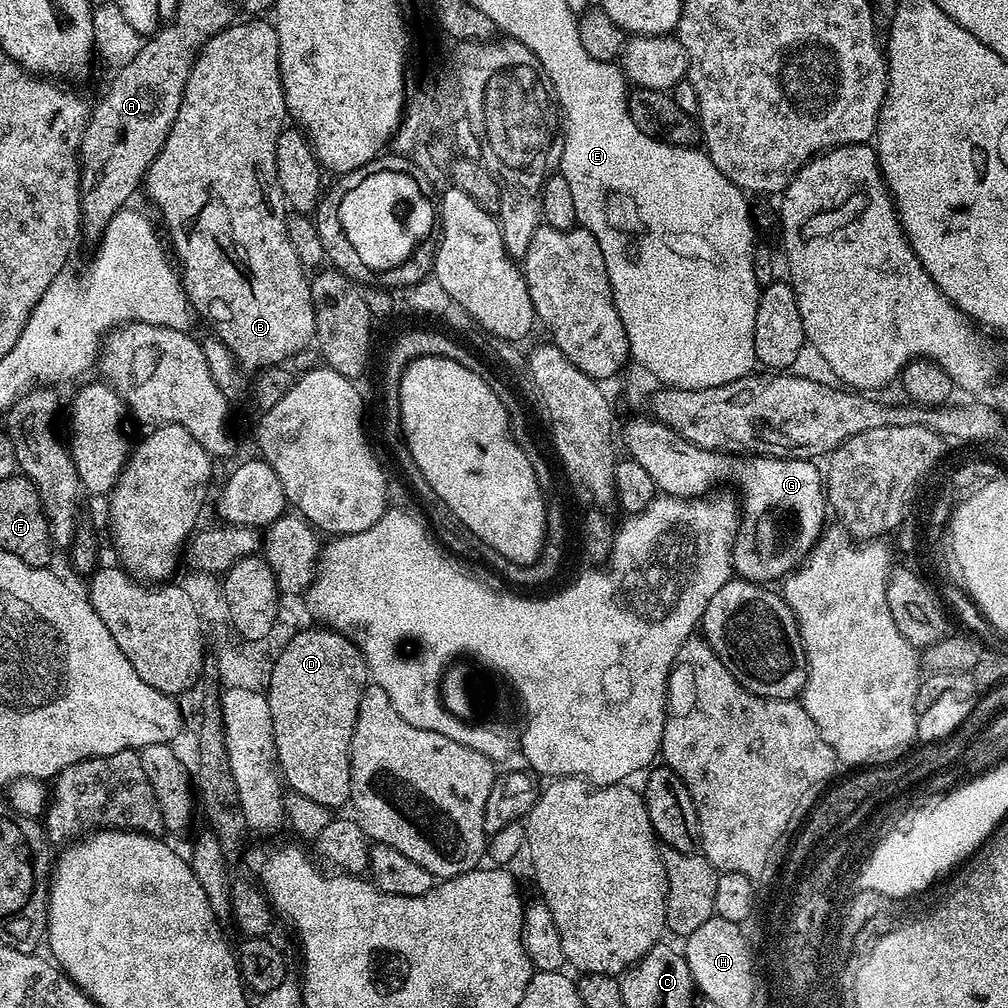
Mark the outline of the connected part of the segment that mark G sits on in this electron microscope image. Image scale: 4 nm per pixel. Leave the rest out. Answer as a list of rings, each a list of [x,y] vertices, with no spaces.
[[[638,418],[632,423],[632,428],[628,428],[626,433],[628,440],[627,455],[638,462],[638,466],[642,466],[642,470],[646,470],[646,474],[650,474],[650,478],[654,478],[657,489],[666,496],[683,496],[685,498],[700,498],[705,494],[711,493],[712,487],[715,484],[720,484],[723,480],[729,480],[732,484],[737,484],[740,487],[739,499],[742,501],[742,519],[740,521],[740,531],[736,534],[736,541],[732,547],[732,567],[735,575],[741,580],[754,580],[757,582],[768,582],[764,580],[776,580],[788,575],[803,561],[804,557],[808,555],[808,551],[816,545],[820,538],[820,533],[826,527],[826,497],[825,497],[825,481],[822,479],[821,469],[815,468],[815,463],[812,460],[776,460],[773,456],[750,456],[747,454],[729,454],[726,452],[711,452],[705,448],[694,446],[690,442],[686,442],[680,435],[678,435],[671,428],[660,424],[659,421],[653,418]]]

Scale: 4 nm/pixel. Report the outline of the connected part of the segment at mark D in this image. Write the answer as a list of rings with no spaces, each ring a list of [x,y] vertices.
[[[327,626],[301,627],[273,663],[266,689],[270,718],[274,726],[276,763],[283,783],[295,795],[310,798],[318,806],[337,810],[349,803],[350,742],[354,738],[354,722],[358,722],[358,706],[364,689],[370,683],[368,664],[360,648],[351,640]]]

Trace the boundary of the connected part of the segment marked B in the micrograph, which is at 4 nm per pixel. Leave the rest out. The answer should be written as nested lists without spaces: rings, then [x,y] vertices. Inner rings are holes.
[[[244,18],[239,22],[233,22],[228,25],[227,28],[222,29],[218,34],[214,34],[210,37],[205,44],[200,47],[199,52],[196,53],[196,61],[192,63],[192,69],[190,70],[190,78],[186,82],[186,90],[184,91],[184,97],[182,98],[182,106],[178,110],[178,118],[174,118],[174,126],[170,126],[170,134],[166,138],[166,142],[162,146],[162,150],[158,154],[158,158],[154,158],[154,162],[148,167],[148,174],[144,178],[143,187],[148,188],[148,196],[152,199],[154,207],[160,211],[160,220],[164,223],[164,228],[168,231],[168,236],[172,239],[172,248],[176,251],[176,256],[180,259],[180,266],[178,262],[178,272],[182,277],[182,283],[184,285],[184,292],[188,295],[188,301],[192,303],[192,311],[197,317],[200,316],[213,328],[215,339],[220,340],[229,350],[232,352],[232,357],[235,358],[237,365],[241,369],[254,368],[253,370],[261,370],[269,368],[272,365],[283,365],[287,356],[296,356],[303,350],[307,344],[313,343],[316,335],[316,323],[314,322],[314,302],[312,301],[312,295],[310,294],[310,276],[309,273],[302,266],[302,262],[298,258],[298,254],[294,254],[294,246],[290,242],[290,234],[288,233],[288,217],[289,213],[286,211],[286,205],[284,202],[284,195],[282,190],[278,186],[278,174],[276,173],[276,143],[278,142],[278,134],[283,132],[286,127],[286,121],[289,119],[288,107],[286,106],[286,98],[284,97],[284,91],[282,90],[282,82],[280,81],[280,51],[278,50],[278,34],[276,33],[275,23],[264,21],[264,18]]]

